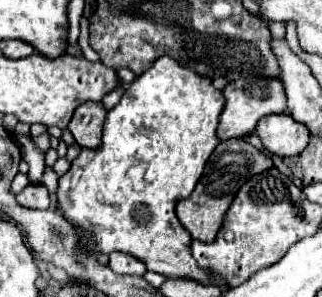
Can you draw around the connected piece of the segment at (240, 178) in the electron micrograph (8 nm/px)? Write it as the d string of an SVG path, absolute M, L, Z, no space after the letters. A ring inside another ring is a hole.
M226 140L220 142L214 150L214 154L210 156L210 162L206 164L206 170L202 174L202 178L198 180L194 192L190 194L190 198L180 200L176 204L176 216L182 222L182 226L192 234L194 240L200 242L212 242L222 226L222 218L226 214L226 210L230 208L230 202L234 200L236 190L254 174L264 172L272 168L272 160L268 156L264 156L260 150L256 150L250 142L246 140Z

